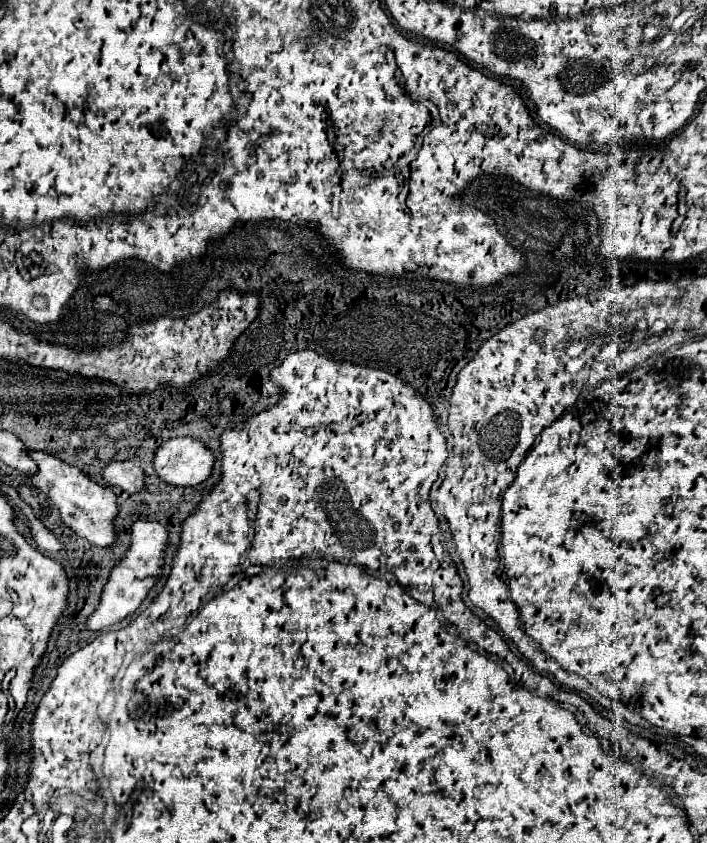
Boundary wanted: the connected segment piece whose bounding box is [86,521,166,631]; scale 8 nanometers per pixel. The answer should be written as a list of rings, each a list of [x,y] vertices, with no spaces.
[[[136,521],[130,529],[130,545],[124,553],[124,557],[112,567],[110,577],[102,589],[100,603],[94,609],[92,615],[86,619],[86,629],[90,631],[100,631],[108,625],[118,623],[126,615],[134,613],[146,593],[152,589],[156,577],[160,575],[160,565],[162,565],[162,553],[166,545],[166,527],[156,523],[156,521]]]

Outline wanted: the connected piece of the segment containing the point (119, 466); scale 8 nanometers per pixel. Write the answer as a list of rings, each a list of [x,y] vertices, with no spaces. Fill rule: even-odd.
[[[110,461],[102,469],[102,479],[126,493],[138,493],[144,485],[144,471],[136,461]]]

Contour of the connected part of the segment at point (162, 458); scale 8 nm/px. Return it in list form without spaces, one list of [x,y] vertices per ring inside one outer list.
[[[192,437],[168,439],[154,453],[154,469],[170,485],[200,485],[210,477],[212,465],[210,449]]]

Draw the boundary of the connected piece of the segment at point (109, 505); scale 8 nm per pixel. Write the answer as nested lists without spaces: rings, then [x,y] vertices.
[[[28,451],[28,455],[38,465],[38,471],[34,475],[28,475],[32,487],[46,493],[50,501],[60,511],[62,521],[82,539],[88,539],[90,543],[98,547],[108,547],[114,543],[114,517],[118,513],[116,509],[116,495],[110,487],[102,487],[94,483],[90,477],[86,477],[76,467],[70,467],[68,463],[58,461],[54,455],[42,453],[42,451]]]

